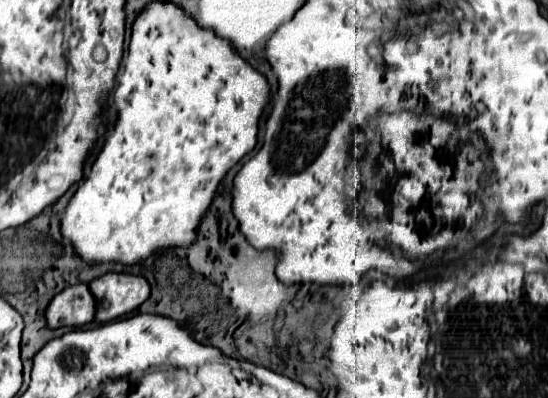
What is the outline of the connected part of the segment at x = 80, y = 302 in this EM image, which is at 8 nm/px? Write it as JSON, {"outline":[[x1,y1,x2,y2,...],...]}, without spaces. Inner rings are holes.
{"outline":[[87,284,69,286,47,306,47,324,51,324,51,328,83,326,95,318,95,306,95,298]]}

